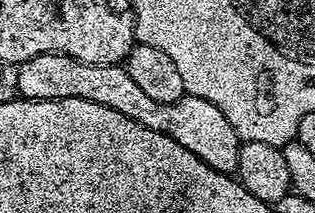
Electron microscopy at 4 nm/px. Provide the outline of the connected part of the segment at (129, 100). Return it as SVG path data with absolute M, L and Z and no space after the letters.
M67 54L32 56L18 66L18 92L23 99L31 102L79 98L104 104L108 108L116 108L116 112L144 124L144 128L152 128L156 132L172 136L176 144L184 144L188 152L200 156L200 160L204 160L208 168L216 168L216 172L221 174L233 175L240 164L240 148L243 141L238 137L236 128L228 124L228 116L224 116L224 112L220 112L216 104L203 98L189 96L178 98L172 103L157 103L132 80L122 64L84 64Z

